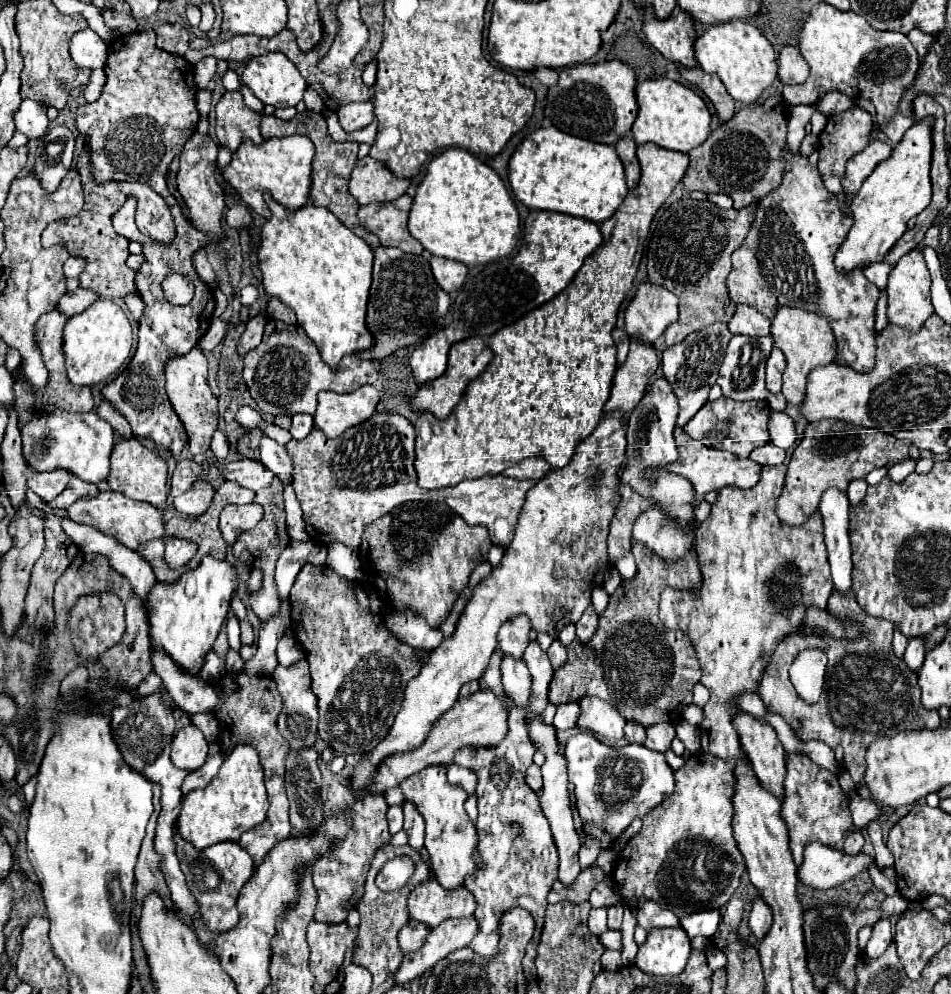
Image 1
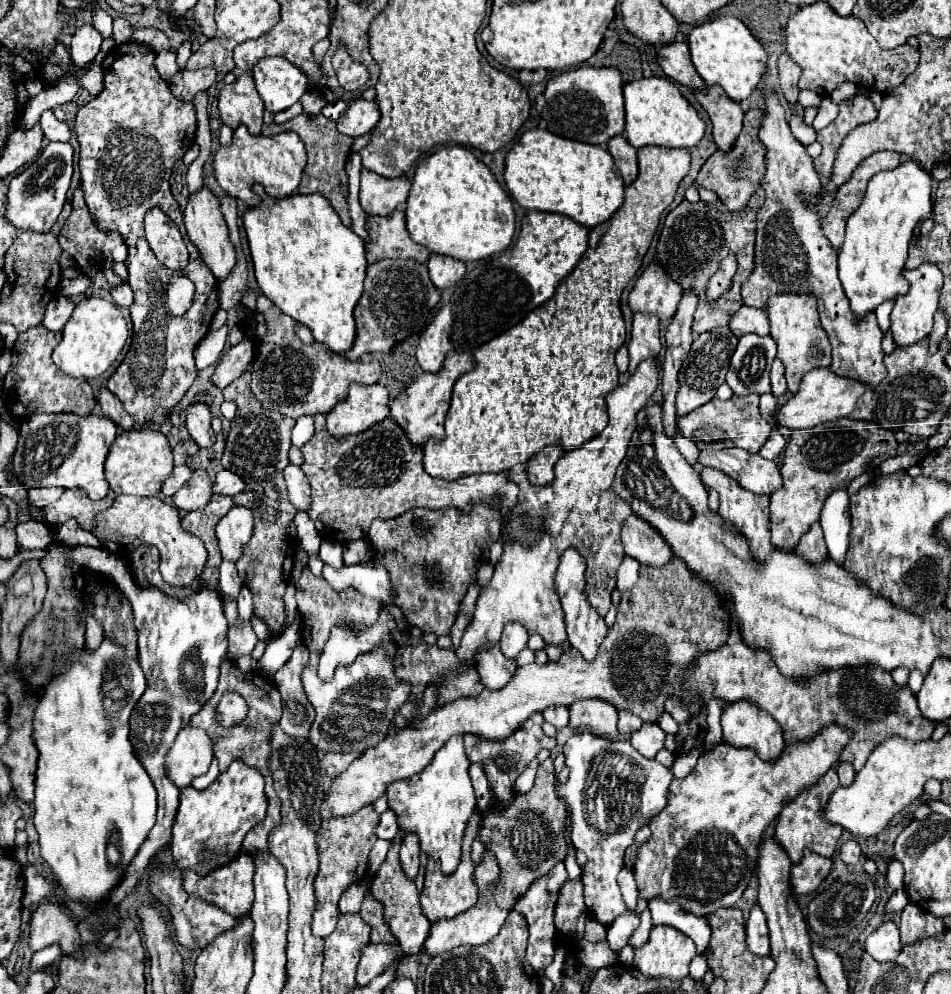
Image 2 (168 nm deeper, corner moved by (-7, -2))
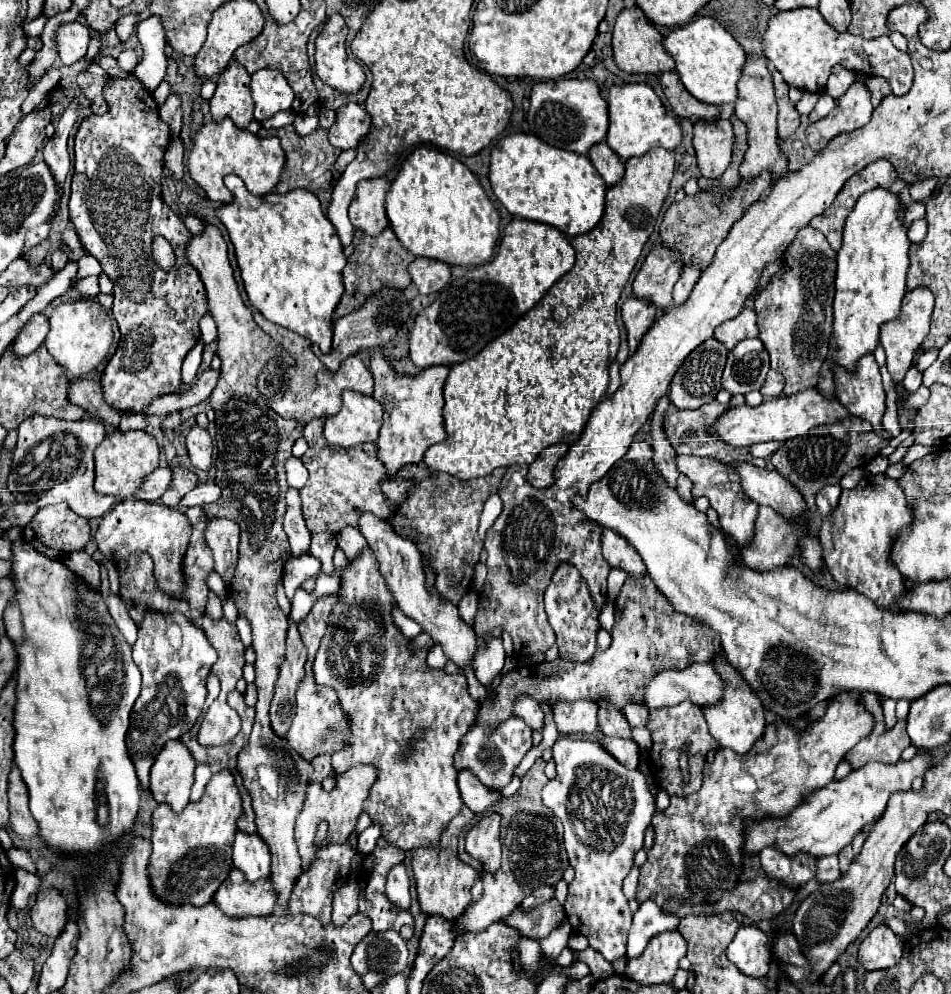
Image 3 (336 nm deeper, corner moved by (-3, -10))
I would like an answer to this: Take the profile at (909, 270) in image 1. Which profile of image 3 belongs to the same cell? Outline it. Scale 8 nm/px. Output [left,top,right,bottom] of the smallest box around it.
[879,287,935,383]

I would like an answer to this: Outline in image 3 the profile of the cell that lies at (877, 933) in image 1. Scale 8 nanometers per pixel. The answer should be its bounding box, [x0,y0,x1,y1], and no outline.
[859,925,903,971]

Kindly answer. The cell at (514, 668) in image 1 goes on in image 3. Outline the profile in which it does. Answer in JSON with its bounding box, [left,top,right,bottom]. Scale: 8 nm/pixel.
[359,513,477,671]

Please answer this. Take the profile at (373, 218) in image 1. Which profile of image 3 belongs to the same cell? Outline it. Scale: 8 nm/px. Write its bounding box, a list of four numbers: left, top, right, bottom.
[335,227,415,319]

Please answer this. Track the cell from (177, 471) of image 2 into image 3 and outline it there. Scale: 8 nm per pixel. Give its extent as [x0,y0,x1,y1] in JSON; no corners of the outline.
[135,467,173,501]

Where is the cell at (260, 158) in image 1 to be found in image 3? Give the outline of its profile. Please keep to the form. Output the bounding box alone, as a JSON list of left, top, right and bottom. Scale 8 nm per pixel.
[187,119,287,203]

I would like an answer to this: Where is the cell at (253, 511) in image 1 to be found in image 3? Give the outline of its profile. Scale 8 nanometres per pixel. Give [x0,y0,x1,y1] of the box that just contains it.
[205,519,239,583]

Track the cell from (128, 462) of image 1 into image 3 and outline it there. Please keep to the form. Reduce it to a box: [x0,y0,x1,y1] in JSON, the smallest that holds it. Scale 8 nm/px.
[95,431,159,501]

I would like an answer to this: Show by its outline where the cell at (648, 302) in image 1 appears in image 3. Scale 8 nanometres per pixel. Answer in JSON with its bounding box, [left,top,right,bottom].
[633,245,681,311]

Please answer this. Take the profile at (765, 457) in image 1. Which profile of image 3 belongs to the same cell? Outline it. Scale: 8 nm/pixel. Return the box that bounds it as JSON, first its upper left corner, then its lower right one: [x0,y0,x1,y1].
[751,443,779,459]

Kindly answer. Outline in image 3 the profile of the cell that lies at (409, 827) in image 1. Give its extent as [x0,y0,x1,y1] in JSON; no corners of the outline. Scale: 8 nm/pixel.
[385,863,409,909]

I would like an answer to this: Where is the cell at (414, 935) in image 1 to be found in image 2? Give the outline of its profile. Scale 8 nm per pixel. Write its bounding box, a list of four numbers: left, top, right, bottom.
[371,837,431,955]

